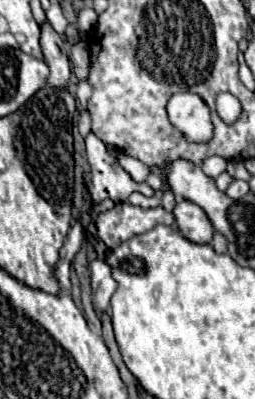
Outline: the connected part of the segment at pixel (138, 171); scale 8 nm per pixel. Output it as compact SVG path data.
M119 154L117 160L119 160L119 164L125 168L125 172L127 172L135 182L143 182L143 180L147 178L149 170L153 170L153 168L147 168L145 164L141 164L139 160L135 160L135 158L131 158L131 156L125 156L125 154Z

